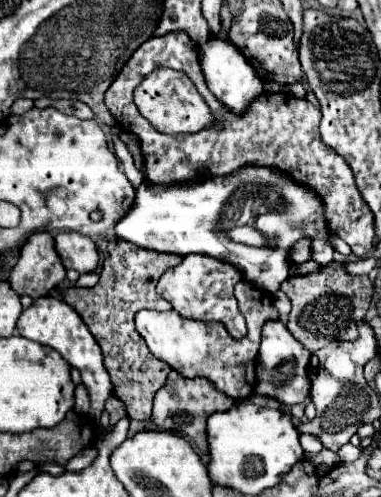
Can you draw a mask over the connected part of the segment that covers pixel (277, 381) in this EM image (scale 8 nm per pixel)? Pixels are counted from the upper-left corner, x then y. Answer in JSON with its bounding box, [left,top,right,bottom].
[256,319,310,407]

